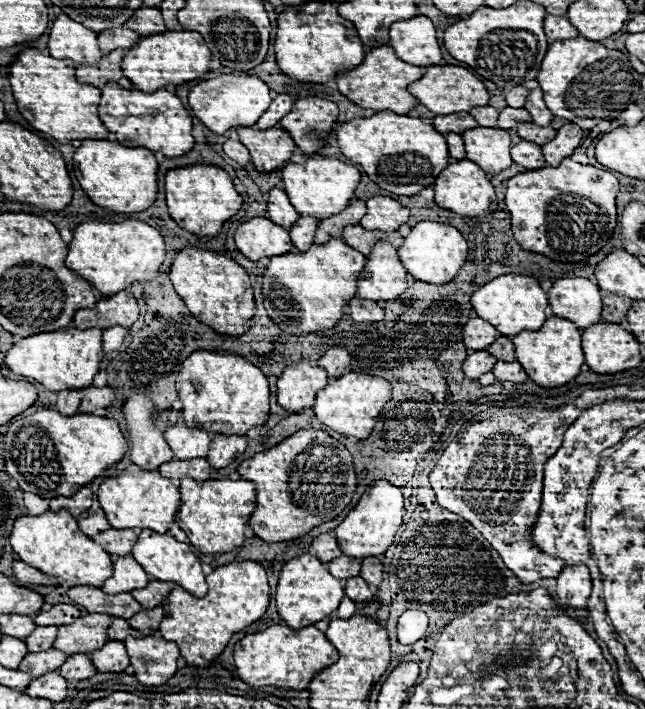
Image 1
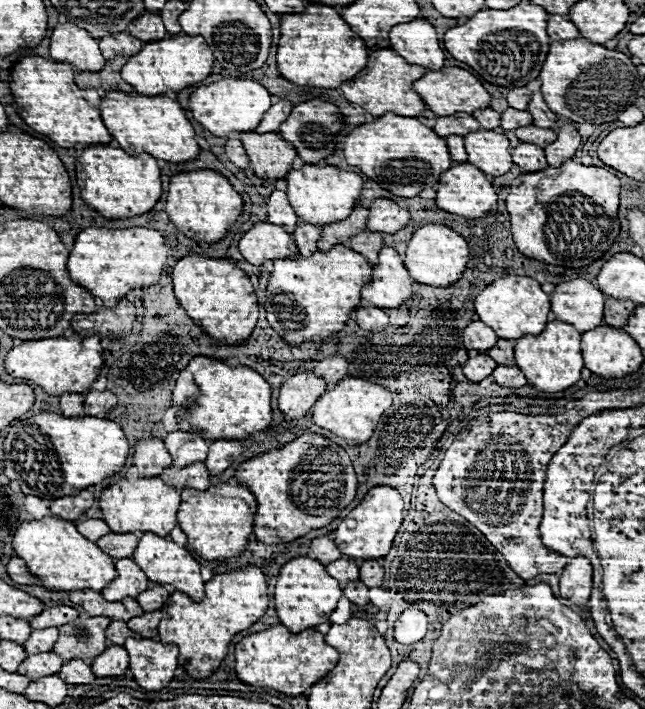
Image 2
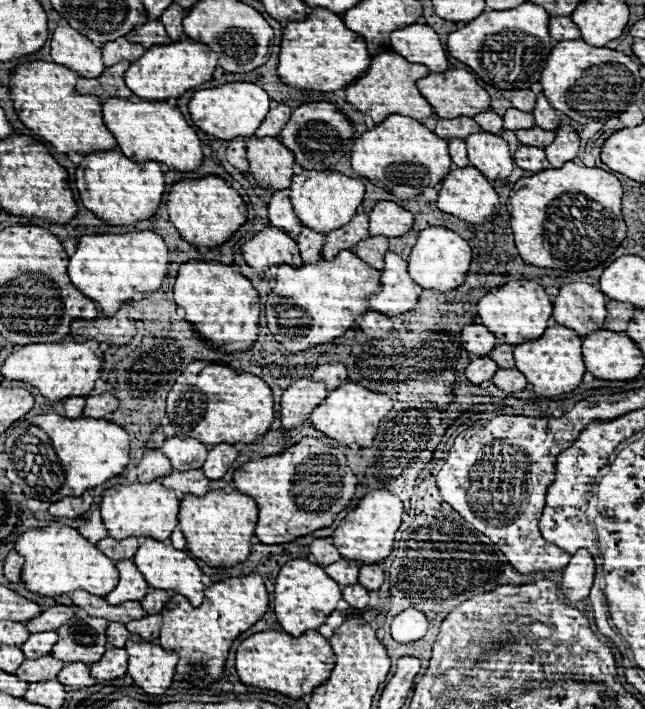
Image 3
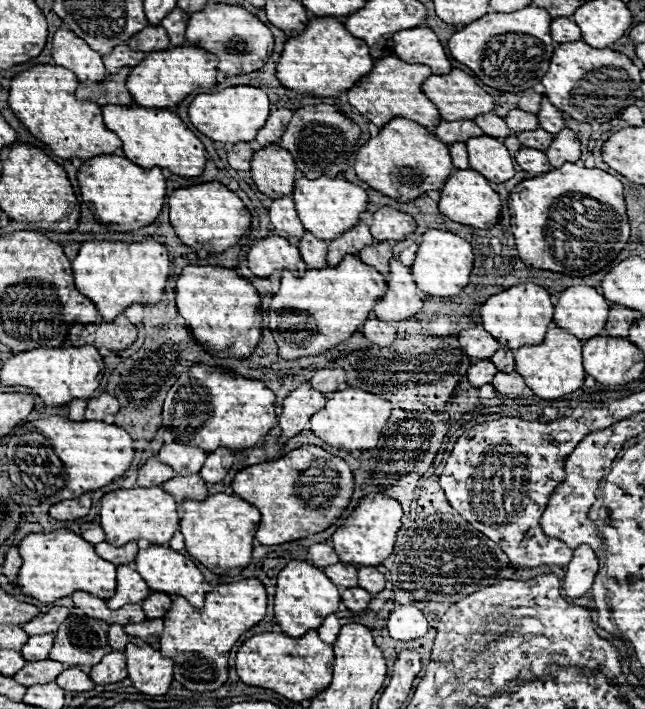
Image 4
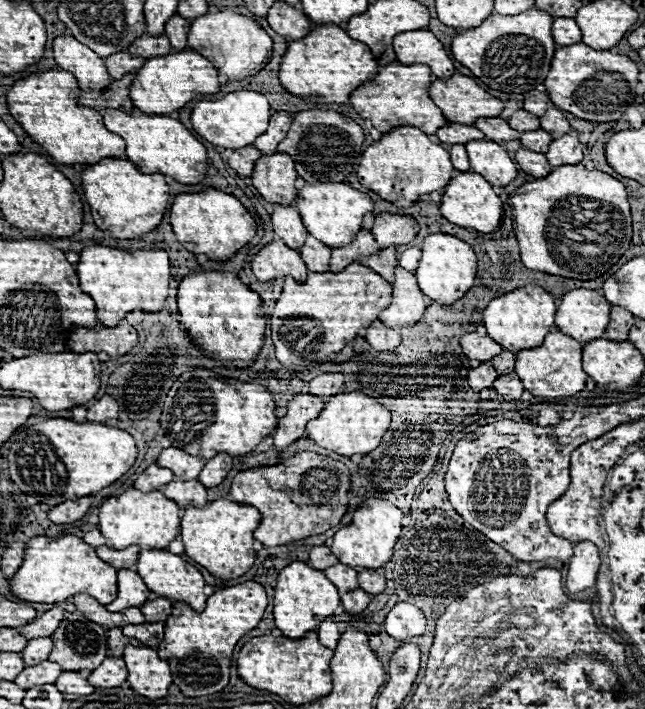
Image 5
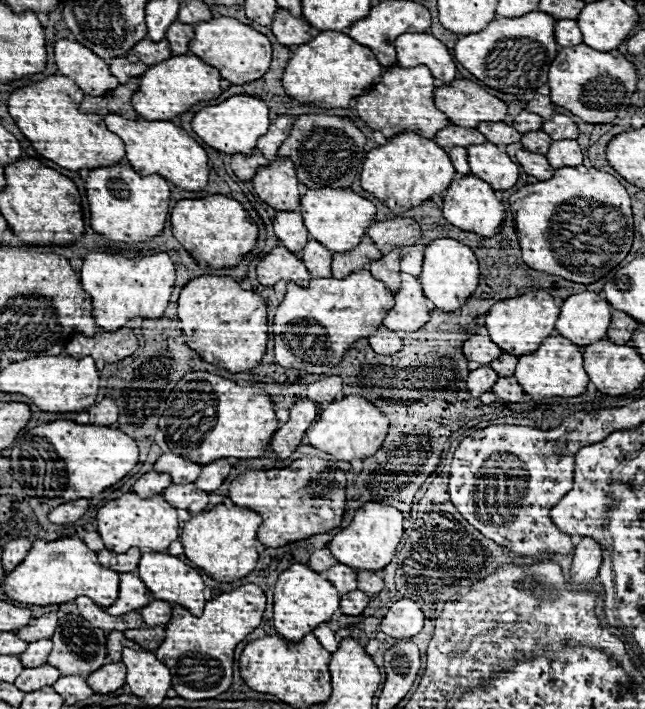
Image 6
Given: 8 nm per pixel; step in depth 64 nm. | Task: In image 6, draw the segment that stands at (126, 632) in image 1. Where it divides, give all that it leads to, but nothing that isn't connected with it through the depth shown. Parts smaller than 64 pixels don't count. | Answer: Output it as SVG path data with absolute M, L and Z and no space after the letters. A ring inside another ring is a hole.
M112 632L112 634L108 634L108 656L110 656L112 662L114 662L114 660L120 660L120 656L122 656L120 652L122 652L122 648L126 648L126 646L130 646L130 648L140 648L136 642L124 638L122 632Z

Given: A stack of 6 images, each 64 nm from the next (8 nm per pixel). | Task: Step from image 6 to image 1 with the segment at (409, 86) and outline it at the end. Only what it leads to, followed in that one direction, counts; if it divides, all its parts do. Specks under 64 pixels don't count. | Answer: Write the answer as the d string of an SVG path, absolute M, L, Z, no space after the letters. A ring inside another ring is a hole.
M378 46L378 48L370 48L370 52L366 52L364 62L360 66L338 74L336 82L338 82L338 90L350 102L354 102L362 108L370 108L374 112L392 110L396 114L408 114L416 106L416 98L406 88L410 82L416 82L422 76L424 76L424 72L420 66L412 66L412 64L406 64L400 58L396 58L396 54L390 46Z

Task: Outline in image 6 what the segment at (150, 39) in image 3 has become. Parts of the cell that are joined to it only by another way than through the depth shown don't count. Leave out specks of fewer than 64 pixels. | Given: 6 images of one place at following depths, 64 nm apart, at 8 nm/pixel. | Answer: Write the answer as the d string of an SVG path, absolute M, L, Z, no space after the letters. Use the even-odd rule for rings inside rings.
M140 40L130 52L128 52L128 60L130 62L144 62L148 66L152 64L158 64L166 58L170 58L170 46L166 40L160 40L160 42L152 42L152 40Z

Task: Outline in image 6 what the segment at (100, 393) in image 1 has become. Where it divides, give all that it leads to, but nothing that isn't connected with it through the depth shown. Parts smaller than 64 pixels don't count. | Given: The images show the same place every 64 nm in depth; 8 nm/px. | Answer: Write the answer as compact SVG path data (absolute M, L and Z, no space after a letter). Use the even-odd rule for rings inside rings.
M110 398L100 400L88 412L90 412L90 424L96 424L96 426L110 426L118 420L118 406Z

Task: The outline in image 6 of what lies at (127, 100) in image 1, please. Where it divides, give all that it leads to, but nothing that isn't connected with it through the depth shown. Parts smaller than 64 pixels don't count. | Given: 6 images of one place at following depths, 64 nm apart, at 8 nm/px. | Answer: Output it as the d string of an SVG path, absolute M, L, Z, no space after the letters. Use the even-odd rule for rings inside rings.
M106 114L104 122L110 132L122 136L126 144L126 158L136 172L140 172L142 176L158 174L166 180L172 180L172 184L176 184L178 188L190 192L204 190L210 172L208 156L206 150L186 130L182 130L170 120L128 120L120 114Z

